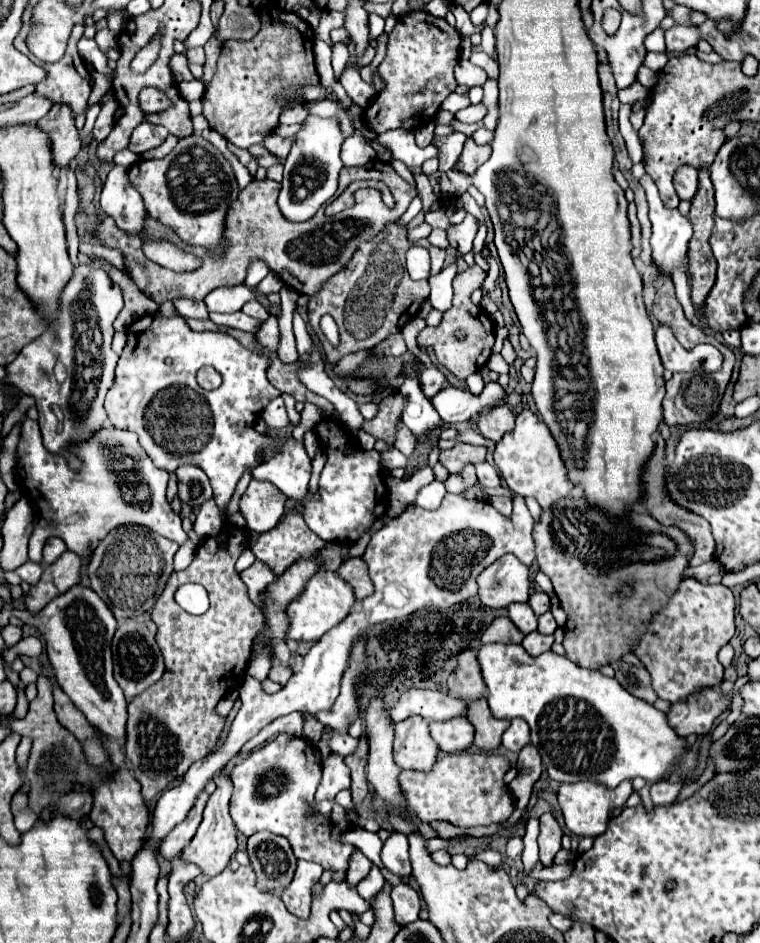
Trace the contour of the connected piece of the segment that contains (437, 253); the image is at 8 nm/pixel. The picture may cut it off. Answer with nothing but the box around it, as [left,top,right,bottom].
[418,239,446,275]

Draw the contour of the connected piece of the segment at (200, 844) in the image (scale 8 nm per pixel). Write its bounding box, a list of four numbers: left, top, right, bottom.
[184,769,238,877]

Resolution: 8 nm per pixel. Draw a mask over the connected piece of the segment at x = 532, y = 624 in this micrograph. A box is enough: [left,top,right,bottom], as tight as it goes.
[508,603,538,635]

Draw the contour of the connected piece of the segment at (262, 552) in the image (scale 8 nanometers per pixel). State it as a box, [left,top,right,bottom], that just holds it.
[252,509,330,575]

